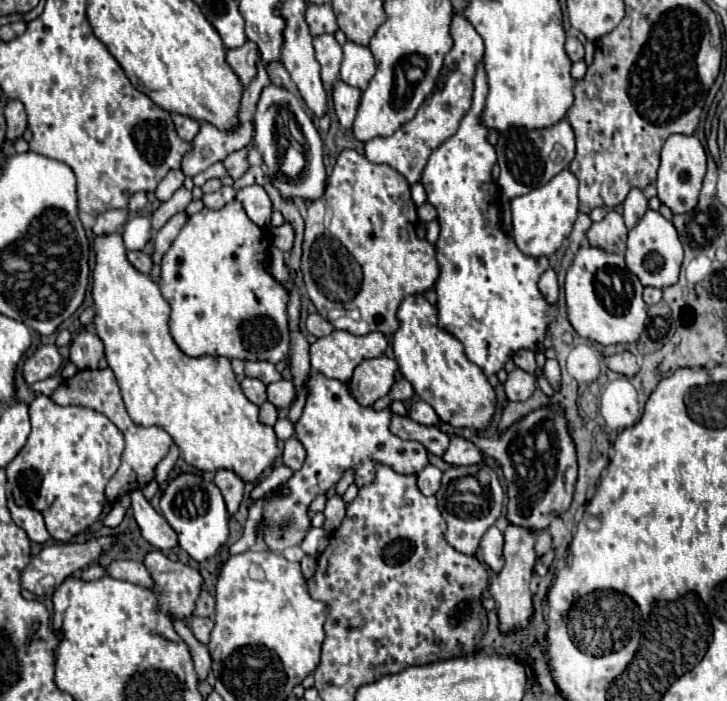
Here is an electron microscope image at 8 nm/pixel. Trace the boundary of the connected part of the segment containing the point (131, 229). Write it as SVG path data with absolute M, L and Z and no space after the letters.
M134 216L122 230L128 250L142 250L152 238L152 222L148 216Z

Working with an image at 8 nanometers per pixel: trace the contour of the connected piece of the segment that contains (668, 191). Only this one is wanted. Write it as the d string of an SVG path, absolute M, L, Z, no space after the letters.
M672 134L662 148L662 162L658 168L658 198L666 204L674 214L690 212L698 204L698 194L702 188L702 180L706 174L706 152L702 142L696 136Z

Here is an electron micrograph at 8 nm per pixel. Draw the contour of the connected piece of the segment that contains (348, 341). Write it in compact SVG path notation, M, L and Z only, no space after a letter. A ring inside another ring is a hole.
M334 330L326 338L318 338L310 344L312 370L340 382L352 378L352 370L366 358L378 358L384 354L388 340L382 332L370 332L366 336L354 336L350 332Z

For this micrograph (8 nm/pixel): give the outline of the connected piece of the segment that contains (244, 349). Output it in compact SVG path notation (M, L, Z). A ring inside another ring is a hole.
M238 200L228 202L222 210L210 210L204 208L198 214L192 214L188 218L188 222L184 224L184 228L180 230L180 234L176 236L176 240L172 242L172 246L168 248L168 252L162 256L160 262L160 292L162 296L168 300L172 314L170 314L170 334L174 338L174 342L180 346L180 350L188 356L226 356L226 358L240 358L240 360L266 360L266 362L280 362L288 358L288 344L290 344L290 330L288 330L288 316L286 316L286 304L288 304L288 290L268 272L268 250L270 250L270 242L264 240L266 234L262 232L262 228L258 228L244 212L242 204Z

